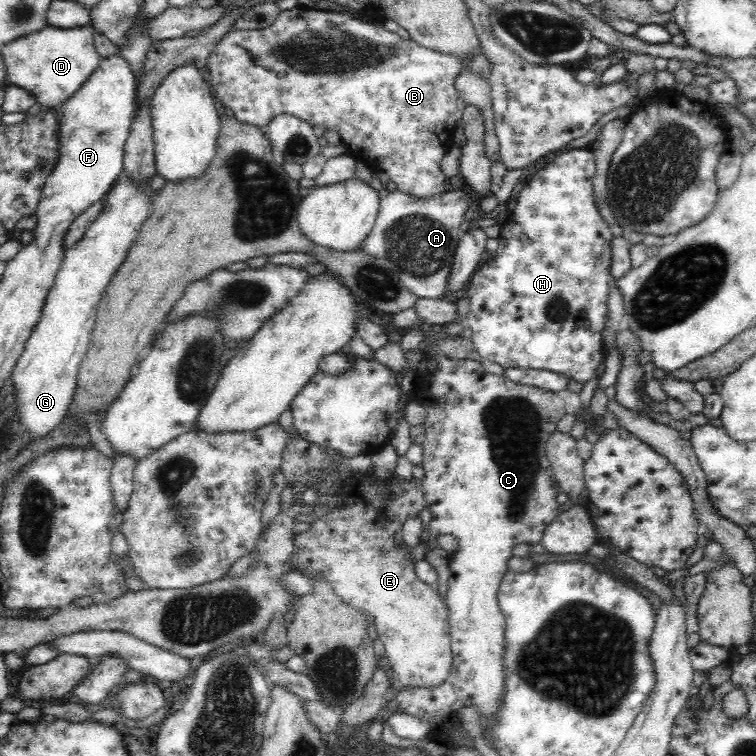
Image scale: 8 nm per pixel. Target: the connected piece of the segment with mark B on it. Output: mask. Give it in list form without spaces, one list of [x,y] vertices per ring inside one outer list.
[[[300,4],[298,7],[295,7],[291,10],[281,11],[281,13],[278,15],[278,18],[266,28],[262,28],[260,30],[230,30],[228,31],[228,34],[224,35],[220,42],[217,43],[216,48],[212,50],[212,54],[210,54],[209,58],[209,74],[210,74],[210,85],[213,96],[220,101],[223,106],[225,107],[226,111],[228,110],[228,114],[236,119],[236,122],[238,123],[247,123],[250,126],[256,126],[260,128],[266,128],[269,124],[270,120],[274,118],[278,114],[290,114],[294,115],[297,118],[300,118],[300,120],[308,122],[311,127],[319,126],[320,128],[324,129],[325,131],[334,131],[337,132],[340,136],[340,139],[342,141],[342,145],[346,148],[347,153],[350,154],[350,156],[357,161],[361,161],[362,163],[368,164],[371,170],[378,170],[381,172],[384,172],[388,174],[390,177],[390,180],[394,182],[394,186],[404,194],[410,194],[414,198],[436,198],[438,194],[444,194],[445,187],[444,187],[444,180],[446,180],[446,177],[444,174],[441,173],[441,160],[442,156],[444,156],[444,150],[446,148],[450,148],[450,142],[452,141],[452,130],[454,130],[454,122],[458,120],[458,118],[463,118],[463,111],[466,108],[466,105],[464,105],[464,100],[460,99],[458,95],[456,95],[456,88],[454,87],[454,82],[456,82],[457,74],[460,72],[460,69],[463,69],[464,65],[468,65],[468,67],[472,67],[474,71],[478,71],[478,73],[482,73],[484,76],[489,75],[489,68],[490,65],[488,64],[488,61],[485,59],[485,56],[482,54],[478,54],[476,58],[472,58],[470,62],[461,62],[459,58],[456,58],[455,56],[452,56],[451,54],[442,54],[439,51],[434,50],[428,50],[427,48],[424,48],[423,46],[418,46],[413,40],[404,41],[400,38],[397,33],[392,33],[386,29],[384,29],[383,25],[381,23],[370,25],[370,23],[362,23],[362,21],[356,21],[356,19],[351,19],[348,17],[348,15],[342,15],[340,13],[332,12],[330,10],[319,10],[317,8],[308,8],[305,5]]]

